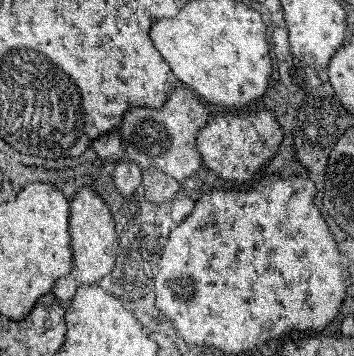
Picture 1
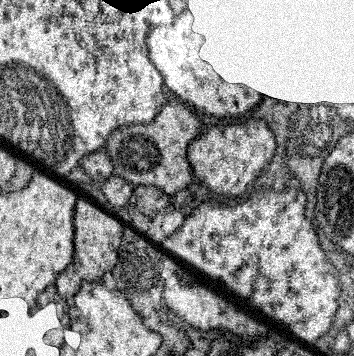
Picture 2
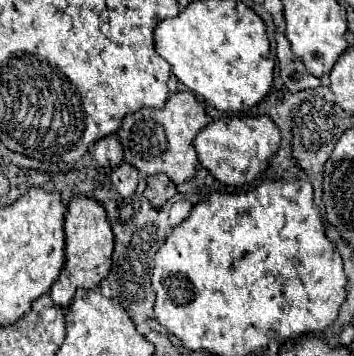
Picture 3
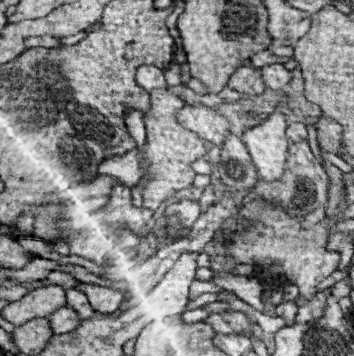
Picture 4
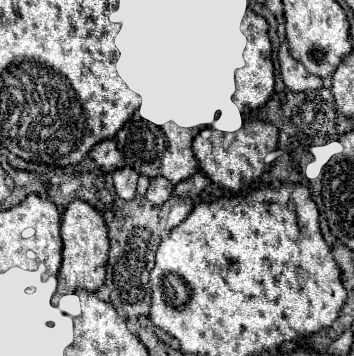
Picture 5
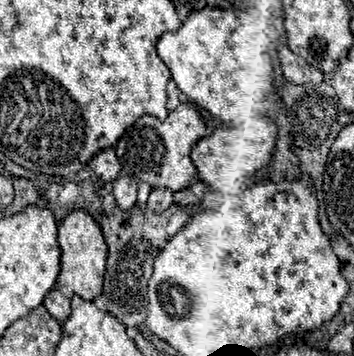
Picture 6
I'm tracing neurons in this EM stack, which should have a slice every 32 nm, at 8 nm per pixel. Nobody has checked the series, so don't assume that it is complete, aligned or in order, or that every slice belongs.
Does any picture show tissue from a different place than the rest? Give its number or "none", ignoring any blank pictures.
4

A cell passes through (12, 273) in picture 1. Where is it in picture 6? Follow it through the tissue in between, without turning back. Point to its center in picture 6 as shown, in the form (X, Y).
(12, 262)

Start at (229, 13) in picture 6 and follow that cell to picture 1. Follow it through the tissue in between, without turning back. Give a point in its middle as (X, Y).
(220, 50)

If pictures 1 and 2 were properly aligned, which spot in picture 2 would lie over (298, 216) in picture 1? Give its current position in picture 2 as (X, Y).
(289, 229)

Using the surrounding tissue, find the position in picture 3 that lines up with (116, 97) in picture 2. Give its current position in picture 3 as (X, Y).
(126, 83)

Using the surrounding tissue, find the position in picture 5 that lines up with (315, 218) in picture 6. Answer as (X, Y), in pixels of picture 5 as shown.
(314, 225)

